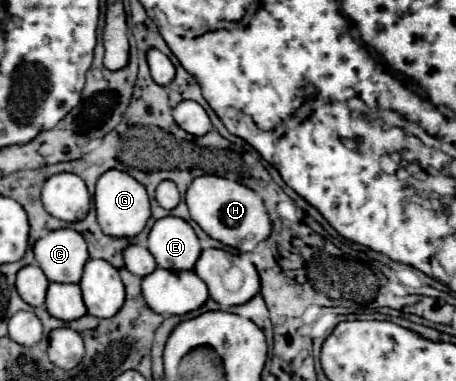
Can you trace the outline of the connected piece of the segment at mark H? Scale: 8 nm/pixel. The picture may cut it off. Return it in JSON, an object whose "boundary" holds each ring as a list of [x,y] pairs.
{"boundary":[[[216,175],[196,177],[188,187],[186,205],[190,209],[192,219],[200,225],[200,229],[206,235],[244,253],[252,251],[258,243],[262,243],[272,230],[262,199],[252,189],[224,177],[216,177]]]}

